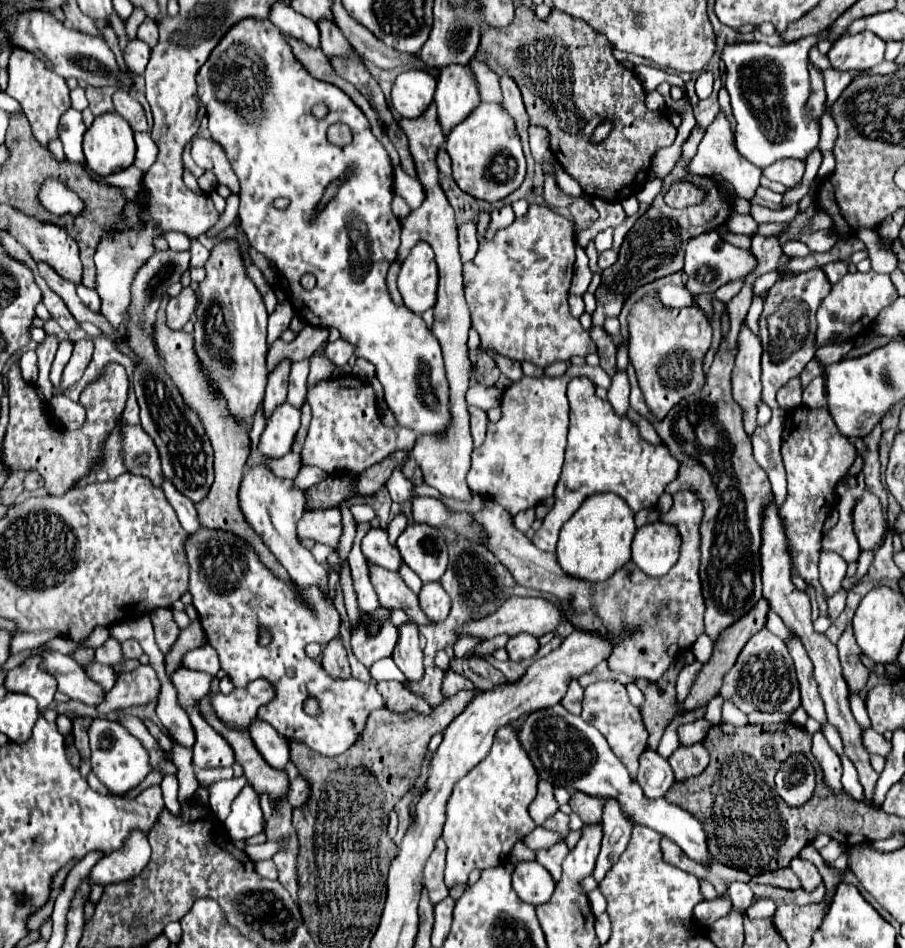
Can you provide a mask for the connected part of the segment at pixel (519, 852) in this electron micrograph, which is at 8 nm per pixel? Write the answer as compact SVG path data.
M521 839L515 844L514 848L512 849L512 852L508 857L508 862L515 865L517 862L523 860L524 861L535 860L535 851L526 847L523 842L523 839Z

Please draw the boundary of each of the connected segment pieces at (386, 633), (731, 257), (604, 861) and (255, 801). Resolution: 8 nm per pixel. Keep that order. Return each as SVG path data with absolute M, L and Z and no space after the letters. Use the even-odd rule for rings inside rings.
M380 608L372 614L366 614L362 618L360 626L356 630L352 630L352 650L354 650L356 658L368 668L382 658L392 656L394 644L398 640L398 628L388 622L388 616L390 616L390 612L386 608ZM370 620L384 620L380 634L374 638L368 634L368 622Z
M706 232L700 234L698 238L690 240L690 246L686 248L686 264L684 272L688 274L688 290L698 296L698 294L714 294L720 286L734 282L734 280L746 280L750 272L754 272L758 266L758 258L744 248L736 248L728 242L724 242L716 232Z
M606 798L604 800L604 814L602 814L602 822L604 822L604 838L602 838L602 850L598 854L596 860L596 868L592 872L592 876L600 882L606 872L612 868L614 862L618 862L620 854L626 850L634 822L632 818L620 808L618 800L614 798Z
M246 784L234 798L232 812L224 824L232 840L246 840L258 832L264 832L260 798L252 786Z

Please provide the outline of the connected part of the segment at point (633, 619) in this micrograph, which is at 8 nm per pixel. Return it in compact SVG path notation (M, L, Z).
M688 490L674 494L670 512L660 516L662 522L678 526L682 536L682 554L674 570L662 578L646 578L646 574L642 574L634 562L628 562L612 578L594 584L568 576L560 568L556 554L538 550L524 532L514 528L510 512L504 510L496 500L486 498L484 508L472 514L472 520L484 528L486 548L510 570L518 584L554 594L574 628L612 640L612 652L606 658L610 670L624 672L634 680L644 678L650 684L656 684L668 666L688 652L696 638L704 634L704 598L698 576L702 516L702 502L698 502L694 494L688 494Z

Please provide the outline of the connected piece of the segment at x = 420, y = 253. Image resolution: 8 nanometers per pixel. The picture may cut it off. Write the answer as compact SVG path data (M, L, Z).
M418 242L410 256L402 262L398 276L398 290L404 306L414 314L422 314L436 304L438 270L434 250L428 242Z

